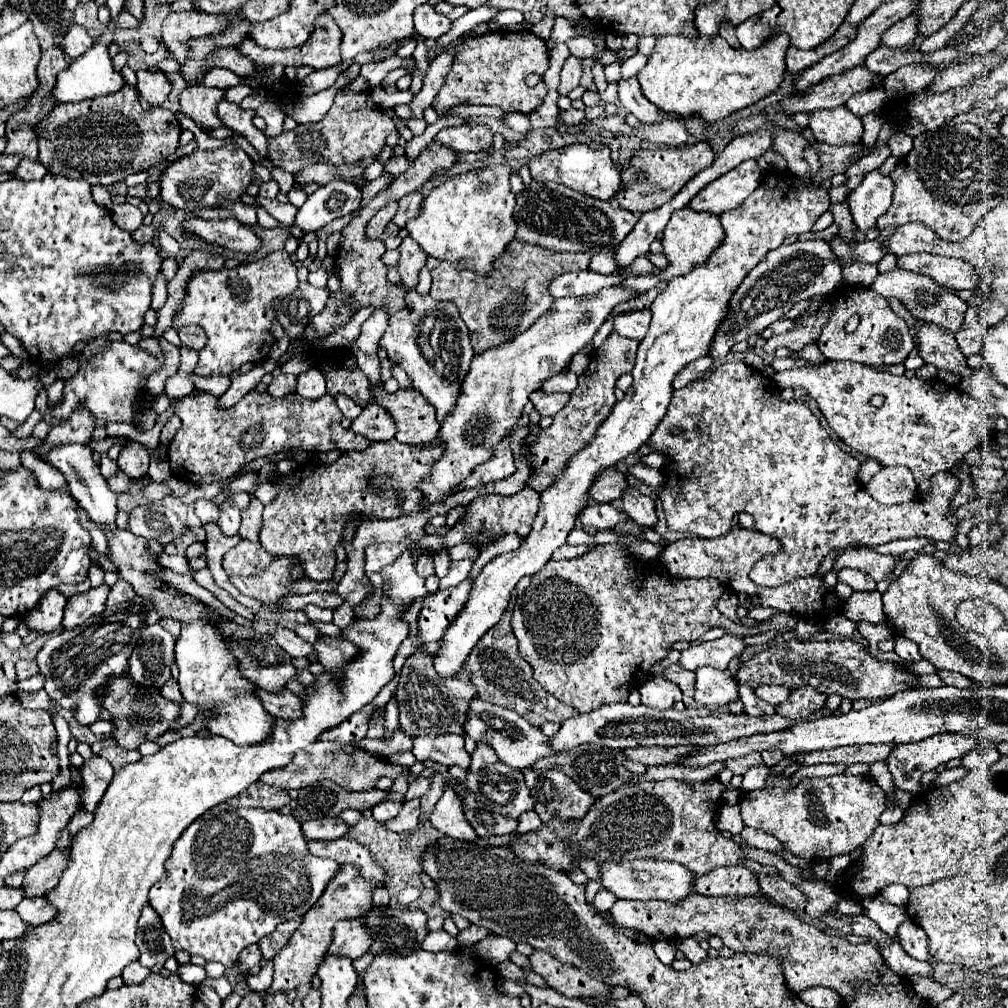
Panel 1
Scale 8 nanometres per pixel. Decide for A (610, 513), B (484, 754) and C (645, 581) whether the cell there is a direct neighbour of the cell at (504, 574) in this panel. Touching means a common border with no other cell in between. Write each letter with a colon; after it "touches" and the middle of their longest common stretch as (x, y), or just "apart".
A: touches (583, 509)
B: apart
C: touches (541, 569)

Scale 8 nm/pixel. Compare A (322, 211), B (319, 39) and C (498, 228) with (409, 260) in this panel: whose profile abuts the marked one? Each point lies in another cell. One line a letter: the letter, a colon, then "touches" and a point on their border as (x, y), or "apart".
A: apart
B: apart
C: touches (418, 245)

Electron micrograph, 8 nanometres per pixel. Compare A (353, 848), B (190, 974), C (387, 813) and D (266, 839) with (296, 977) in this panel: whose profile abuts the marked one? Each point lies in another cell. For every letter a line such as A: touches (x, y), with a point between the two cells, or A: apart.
A: touches (360, 874)
B: apart
C: apart
D: touches (323, 891)

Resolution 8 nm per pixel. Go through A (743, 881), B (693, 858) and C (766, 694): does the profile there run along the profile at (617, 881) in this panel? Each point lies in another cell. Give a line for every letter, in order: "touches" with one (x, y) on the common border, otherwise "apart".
A: touches (692, 883)
B: touches (652, 859)
C: apart

